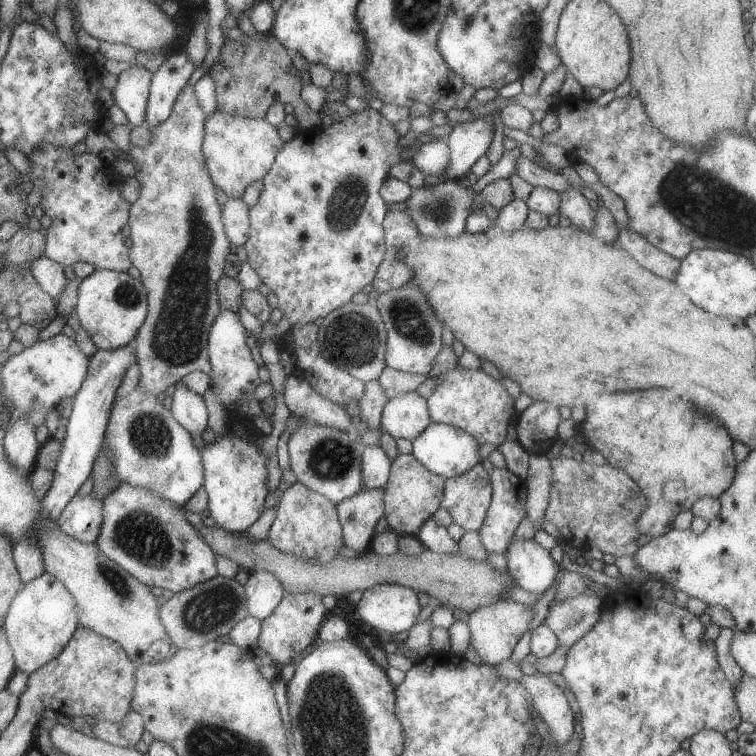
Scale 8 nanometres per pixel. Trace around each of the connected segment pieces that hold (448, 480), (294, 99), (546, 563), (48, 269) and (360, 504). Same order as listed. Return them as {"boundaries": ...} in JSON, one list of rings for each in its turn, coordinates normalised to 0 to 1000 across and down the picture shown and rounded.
{"boundaries":[[[[636,612],[607,630],[589,631],[583,672],[615,702],[632,704],[651,655],[648,630]]],[[[312,40],[291,61],[288,79],[275,91],[283,108],[286,146],[321,156],[349,156],[357,138],[385,138],[396,168],[414,164],[415,155],[397,128],[398,106],[385,85],[382,67],[360,46],[327,48]]],[[[708,713],[673,717],[665,730],[669,754],[681,772],[700,786],[720,783],[737,770],[742,753],[729,738],[725,728],[713,722]]],[[[57,337],[36,347],[36,357],[46,368],[46,373],[54,380],[54,384],[60,389],[65,389],[71,399],[75,399],[81,384],[90,372],[86,369],[83,352]]],[[[508,646],[475,649],[443,668],[452,698],[454,720],[472,734],[488,726],[495,696],[507,683]]]]}

